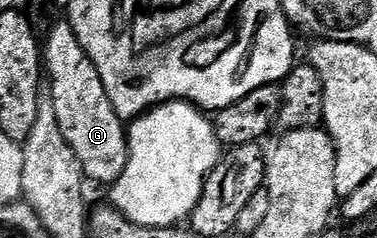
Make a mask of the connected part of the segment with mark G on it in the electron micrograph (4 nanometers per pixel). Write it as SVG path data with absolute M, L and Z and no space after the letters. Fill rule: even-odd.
M69 20L56 23L50 30L50 36L47 40L45 38L44 66L48 71L48 90L53 94L51 97L58 123L72 152L76 152L83 174L91 183L113 184L130 159L128 130L124 119L112 106L96 64L80 44Z

